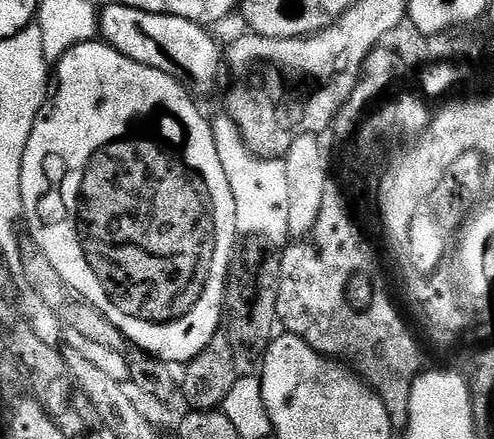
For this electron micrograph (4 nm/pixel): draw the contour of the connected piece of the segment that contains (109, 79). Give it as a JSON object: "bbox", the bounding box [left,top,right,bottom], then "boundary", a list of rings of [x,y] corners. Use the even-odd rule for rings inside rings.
{"bbox":[22,39,239,365],"boundary":[[[100,39],[85,41],[71,47],[55,65],[55,88],[45,105],[38,112],[34,129],[27,141],[22,163],[22,211],[29,219],[29,233],[33,236],[36,252],[51,259],[51,267],[63,275],[63,283],[73,288],[82,301],[91,303],[111,322],[130,344],[144,354],[149,354],[170,365],[190,363],[222,328],[225,307],[225,280],[233,250],[239,244],[235,223],[235,195],[231,195],[231,183],[227,183],[227,171],[219,163],[219,151],[215,151],[213,126],[210,118],[201,114],[188,89],[163,71],[135,63],[127,59],[115,47]]]}

